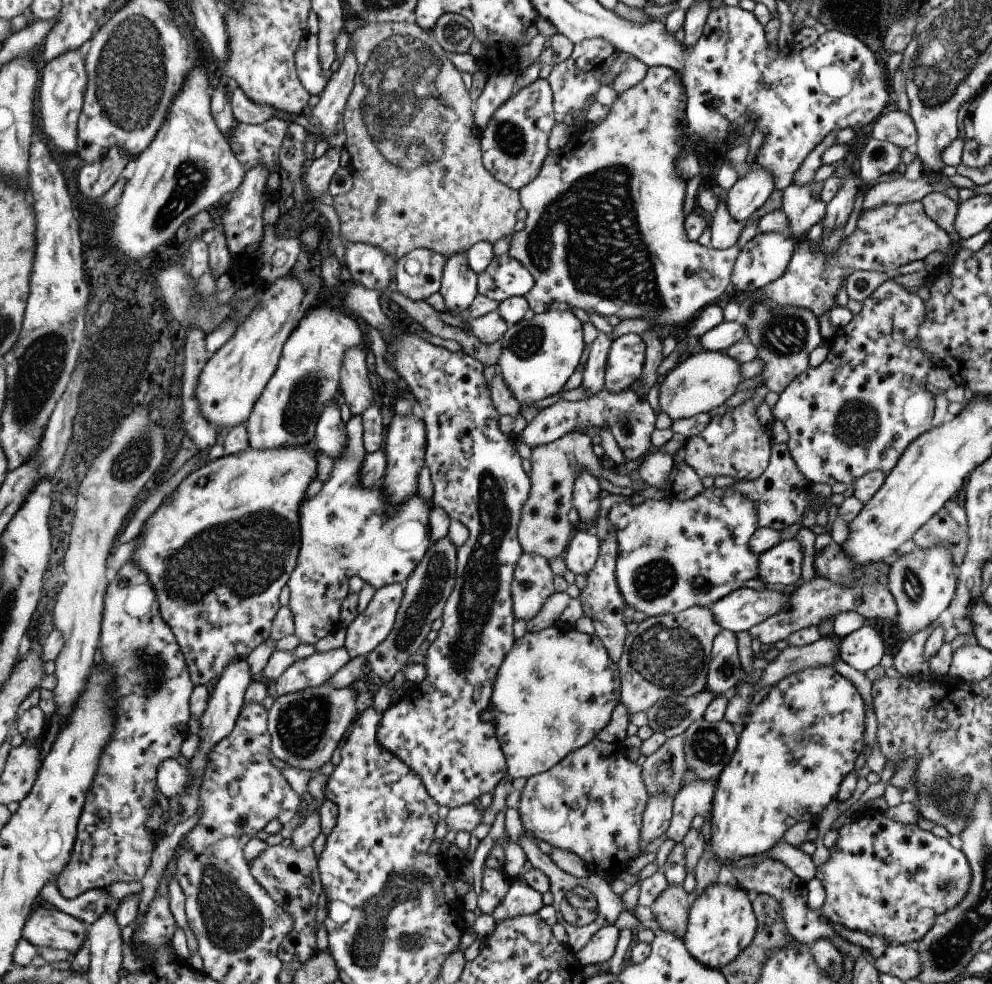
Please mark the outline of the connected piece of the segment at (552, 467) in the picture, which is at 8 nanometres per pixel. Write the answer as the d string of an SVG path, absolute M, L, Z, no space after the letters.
M572 431L554 442L531 449L530 490L516 532L522 553L535 554L547 561L563 555L574 529L567 519L572 508L573 480L581 470L589 470L595 479L605 478L614 486L632 488L634 482L628 475L621 476L601 468L600 460L591 447L591 440L586 434Z

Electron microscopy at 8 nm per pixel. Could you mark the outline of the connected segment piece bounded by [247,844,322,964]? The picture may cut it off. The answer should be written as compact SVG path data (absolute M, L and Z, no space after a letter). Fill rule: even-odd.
M269 846L247 866L255 882L282 910L291 916L293 930L289 932L277 948L277 958L281 963L305 963L316 950L315 913L319 894L322 893L317 872L317 862L311 846L295 850L293 846Z

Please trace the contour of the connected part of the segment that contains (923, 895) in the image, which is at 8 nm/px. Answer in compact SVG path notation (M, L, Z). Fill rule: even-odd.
M865 811L856 819L847 820L837 829L837 839L835 844L828 849L829 857L821 865L814 867L814 877L821 882L824 892L824 902L820 906L820 912L823 918L833 926L845 927L847 930L854 930L868 935L870 938L875 936L875 943L883 940L887 944L907 944L913 941L919 941L927 930L935 924L935 918L939 914L943 914L949 908L955 908L962 897L967 894L969 890L969 882L971 882L971 870L965 856L959 851L952 848L946 839L933 836L931 832L922 830L919 826L914 824L899 824L893 820L887 819L881 811Z

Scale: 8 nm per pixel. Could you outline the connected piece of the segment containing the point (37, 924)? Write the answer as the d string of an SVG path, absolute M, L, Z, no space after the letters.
M38 902L27 916L21 937L33 947L62 949L75 953L85 940L85 926L81 920Z

